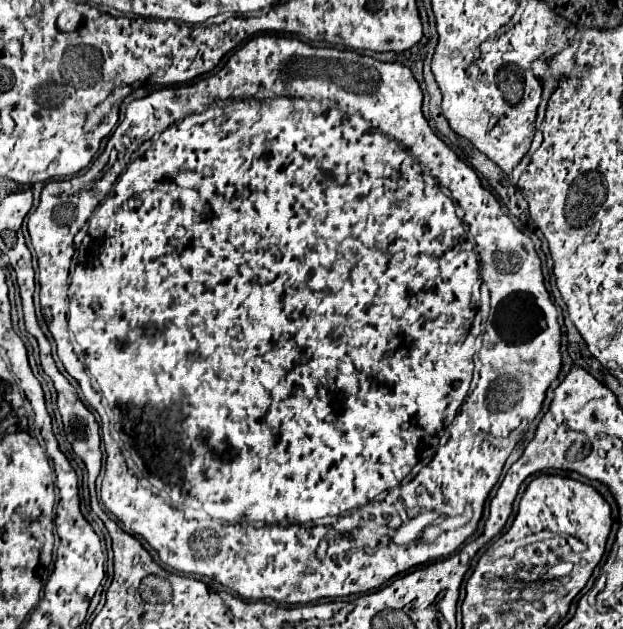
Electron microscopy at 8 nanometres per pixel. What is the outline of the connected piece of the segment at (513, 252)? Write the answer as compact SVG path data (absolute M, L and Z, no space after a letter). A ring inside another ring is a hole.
M263 34L263 36L255 36L255 38L251 38L251 40L249 40L249 42L247 42L247 44L243 44L243 46L241 46L241 48L239 48L239 50L235 50L235 52L233 52L233 54L231 54L231 56L229 56L229 60L227 60L227 62L225 62L225 66L223 66L223 68L221 68L221 70L219 70L219 72L215 72L215 74L211 74L211 76L207 76L207 78L201 78L201 80L199 80L199 82L193 82L193 84L189 84L189 86L179 86L179 88L161 88L161 90L157 90L157 92L153 92L153 94L149 94L149 96L145 96L145 98L141 98L141 100L135 100L135 102L131 102L131 104L129 104L129 106L127 106L127 110L125 110L125 118L123 118L123 122L121 122L121 124L119 124L119 126L117 126L117 128L115 128L115 132L113 132L113 134L111 134L111 138L109 138L109 142L107 142L107 146L105 146L105 150L103 150L103 156L101 156L101 158L97 158L97 160L95 160L95 162L93 162L93 166L91 166L91 168L89 168L89 172L87 172L87 174L79 174L79 176L73 176L73 178L69 178L69 180L57 180L57 182L47 182L47 186L45 186L45 188L43 188L43 192L41 192L41 202L39 202L39 206L37 206L37 210L35 210L35 212L33 212L33 214L31 214L31 216L29 216L29 222L27 222L27 226L29 226L29 230L31 230L31 232L29 232L29 236L31 236L31 234L33 234L33 236L31 236L31 242L33 242L33 248L35 248L35 254L37 254L37 262L39 262L39 284L41 284L41 292L39 292L39 298L41 298L41 308L43 308L43 310L51 310L51 318L49 318L49 320L47 320L47 324L49 324L49 332L51 332L51 334L53 334L53 338L55 338L55 342L57 342L57 354L59 354L59 358L61 358L61 362L63 362L63 366L65 366L65 370L67 370L67 372L69 372L69 374L71 374L71 376L73 376L73 378L75 378L75 380L77 380L77 382L79 382L79 386L81 386L81 390L83 390L83 396L85 396L85 400L87 400L87 402L89 402L89 404L91 404L91 406L93 406L93 408L95 408L95 410L97 410L97 412L99 412L99 414L101 414L101 420L103 420L103 424L101 424L101 430L103 430L103 442L105 442L105 448L107 448L107 466L105 466L105 478L103 478L103 484L101 484L101 502L103 502L103 506L105 506L105 508L107 508L107 510L109 510L109 512L111 512L111 514L113 514L113 516L115 516L115 517L113 517L113 518L114 518L114 519L115 519L115 520L116 520L116 519L117 519L117 522L118 522L118 520L119 520L119 522L121 522L121 524L123 524L123 526L125 526L125 528L129 528L129 530L131 530L131 532L135 532L135 534L139 534L139 536L143 536L143 538L145 538L145 540L147 540L147 542L149 542L149 544L151 544L151 546L153 546L153 548L155 548L155 550L157 550L157 554L159 554L159 560L161 560L161 562L163 562L163 564L167 564L167 566L169 566L169 568L173 568L173 570L177 570L177 572L185 572L185 574L203 574L203 576L209 576L209 578L213 578L213 580L217 580L217 582L219 582L219 584L223 584L223 586L227 586L227 588L231 588L231 590L235 590L235 592L237 592L237 594L239 594L239 596L243 596L243 598L245 598L245 600L275 600L275 602L281 602L281 604L289 604L289 606L293 606L293 604L309 604L309 602L315 602L315 600L321 600L321 598L341 598L341 596L349 596L349 594L363 594L363 592L371 592L371 590L377 590L377 588L381 588L381 586L383 586L383 584L385 584L385 582L389 582L389 580L391 580L391 578L393 578L393 576L397 576L397 574L401 574L401 572L407 572L407 570L409 570L409 568L413 568L413 566L421 566L421 564L427 564L427 562L435 562L435 560L439 560L439 558L447 558L447 556L449 556L449 554L453 554L453 552L455 552L455 550L457 550L457 548L459 548L459 546L461 546L461 544L463 544L463 542L465 542L465 540L467 540L467 538L469 538L469 536L471 536L471 534L473 534L473 532L475 532L475 528L477 528L477 522L479 522L479 518L481 518L481 514L483 514L483 506L485 506L485 500L487 500L487 496L489 496L489 492L491 492L491 488L493 488L493 486L495 486L495 484L497 484L497 480L499 480L499 476L501 476L501 470L503 470L503 464L505 464L505 460L507 460L507 456L509 456L509 452L511 452L511 450L513 450L513 448L515 448L515 444L517 444L517 442L519 442L519 440L521 440L521 438L523 438L523 434L525 434L525 432L527 432L527 428L529 428L529 424L531 424L531 422L533 422L533 420L535 420L535 416L537 416L537 414L539 414L539 410L541 410L541 404L543 404L543 400L545 400L545 392L547 392L547 388L549 388L549 386L551 386L551 382L553 382L553 380L555 380L555 378L557 378L557 376L559 376L559 370L561 370L561 352L559 352L559 346L561 346L561 328L559 328L559 322L557 322L557 310L555 310L555 304L553 304L553 302L551 302L551 296L549 296L549 292L548 292L548 291L547 291L547 288L545 288L545 282L543 282L543 270L541 270L541 260L539 260L539 256L537 256L537 252L535 252L535 246L533 246L533 240L531 240L531 238L529 238L529 236L525 236L525 234L523 234L523 232L521 232L521 230L519 230L519 228L517 228L517 226L515 226L515 224L513 224L513 220L511 220L511 218L509 218L509 216L507 216L507 214L505 214L505 210L503 210L503 208L501 208L501 206L499 206L499 202L497 202L497 200L495 200L495 196L493 196L493 194L491 194L491 192L489 192L489 190L485 190L485 188L483 188L483 186L481 186L481 180L479 180L479 176L477 176L477 172L475 172L475 170L473 170L473 168L471 168L471 166L467 166L467 164L465 164L465 162L463 162L463 160L461 160L461 158L459 158L459 156L457 156L457 154L455 154L455 152L453 152L453 150L451 150L451 148L449 148L449 146L447 146L447 144L443 144L443 142L441 142L441 140L439 140L439 138L437 138L437 136L435 136L435 134L433 134L433 136L431 136L431 138L429 138L429 130L431 130L431 128L429 128L429 122L427 122L427 120L425 120L425 116L423 116L423 110L421 110L421 104L423 104L423 94L421 94L421 88L419 88L419 84L417 84L417 80L415 80L415 78L413 78L413 74L411 74L411 70L409 70L409 68L407 68L407 66L403 66L403 64L397 64L397 62L379 62L379 60L375 60L375 58L371 58L371 56L363 56L363 54L357 54L357 52L351 52L351 50L337 50L337 48L315 48L315 46L309 46L309 44L305 44L305 42L301 42L301 40L297 40L297 38L283 38L283 36L271 36L271 34ZM261 90L271 90L271 92L275 92L275 94L277 94L277 96L265 96L265 100L243 100L243 98L251 98L251 96L255 96L255 94L257 94L257 92L261 92ZM197 104L205 104L205 108L207 108L207 110L205 110L205 112L201 112L201 116L191 116L191 114L199 114L199 112L197 112ZM151 138L153 138L153 142L151 142L151 146L149 146L149 148L147 148L147 150L145 150L145 152L143 152L143 154L141 154L141 156L139 156L139 158L135 158L135 160L133 160L133 162L129 162L129 156L131 156L131 154L133 154L133 152L135 152L135 150L137 150L137 148L139 148L139 146L141 146L141 144L143 144L143 142L145 142L145 140L151 140ZM405 150L409 150L409 152L411 152L411 154L413 154L413 156L415 156L415 158L417 158L417 160L419 160L419 162L421 162L421 164L423 164L423 166L425 166L425 168L421 168L421 164L413 164L413 160L409 160L409 152L405 152ZM177 184L179 184L179 186L193 186L193 188L189 188L189 192L181 192L181 188L177 188ZM441 186L445 186L445 188L449 188L449 190L451 190L451 198L453 198L453 200L451 200L451 198L449 198L449 194L447 194L447 192L443 192L443 188L441 188ZM453 202L455 202L455 204L457 204L457 206L459 206L459 208L461 208L461 212L465 212L465 216L463 216L463 220L465 220L465 222L467 222L467 226L469 226L469 232L471 232L471 234L473 234L473 238L475 238L475 242L477 242L477 248L479 248L479 256L481 256L481 276L479 276L479 262L477 262L477 256L475 256L475 252L473 252L473 246L471 246L471 244L469 244L469 240L467 240L467 232L465 232L465 226L463 226L463 220L461 220L461 218L459 218L459 216L457 216L457 210L455 210L455 204L453 204ZM77 232L88 232L88 235L89 235L89 238L91 238L91 256L89 256L89 260L91 260L91 263L90 263L90 262L89 262L89 261L88 261L88 259L87 259L87 256L86 256L86 261L85 261L85 262L86 262L86 263L85 263L85 265L84 265L84 268L76 268L76 266L79 266L79 261L78 261L78 260L79 260L79 258L78 258L78 256L79 256L79 252L80 252L80 245L81 245L81 244L82 244L82 240L84 240L84 238L85 238L85 237L86 237L86 233L78 233L78 234L77 234ZM481 278L483 278L483 282L485 282L485 284L487 284L487 286L489 286L489 292L491 292L491 314L489 314L489 318L487 318L487 324L485 324L485 328L487 328L487 330L485 330L485 331L482 331L482 318L481 318L481 314L479 314L479 286L481 286ZM87 368L89 368L89 372L91 372L91 376L95 376L95 378L97 378L97 382L99 382L99 388L100 388L100 389L99 389L99 390L98 390L98 391L97 391L97 390L93 390L93 386L91 386L91 384L89 384L89 378L90 378L90 376L89 376L89 373L88 373L88 370L87 370ZM109 418L111 418L111 422L113 422L113 428L115 428L115 432L117 432L117 434L119 434L119 436L121 436L121 438L125 438L125 442L127 442L127 446L129 446L129 448L135 448L135 450L137 450L137 454L139 454L139 456L141 456L141 460L143 460L143 464L145 464L145 466L147 466L147 469L146 469L146 467L145 467L145 466L143 466L143 467L142 467L142 468L138 468L138 469L137 469L137 471L132 471L132 470L130 470L130 469L129 469L129 468L127 468L127 464L125 464L125 458L123 458L123 452L121 452L121 448L119 448L119 444L117 444L117 442L115 442L115 440L113 440L113 438L111 438L111 434L109 434ZM427 457L431 457L431 461L430 461L430 463L431 463L431 466L425 466L425 468L423 468L423 470L421 470L421 472L419 472L419 474L417 474L417 476L415 476L415 486L417 486L417 488L421 488L421 496L419 496L419 508L421 508L421 512L423 512L423 510L437 510L437 512L439 512L439 516L441 516L441 520L443 520L443 518L447 518L447 516L461 516L461 514L463 514L463 512L465 512L465 506L467 506L467 504L469 504L469 506L471 506L471 510L473 510L473 516L471 516L471 520L469 520L469 522L467 522L467 524L465 524L465 526L459 526L459 528L457 528L457 530L453 530L453 532L443 532L443 534L441 534L441 536L439 536L439 538L437 538L437 540L435 540L435 542L433 542L433 544L421 544L421 546L415 546L415 544L409 544L409 546L397 546L397 544L395 544L395 542L391 542L391 538L389 538L389 536L387 536L387 524L389 524L389 522L391 522L391 516L385 516L385 508L381 508L381 512L375 512L375 514L369 514L369 516L357 516L357 518L359 518L359 522L357 522L357 524L355 524L355 526L345 526L345 528L341 528L341 530L343 530L343 532L353 532L353 538L351 538L351 540L337 540L337 544L333 544L333 548L329 548L329 550L327 550L327 556L325 556L325 560L323 560L323 562L321 562L321 560L319 560L319 558L317 558L317 546L319 546L319 542L321 542L321 538L323 538L323 536L325 536L325 534L327 534L327 530L329 530L329 528L331 528L331 526L316 526L316 525L332 525L332 524L334 524L334 523L335 523L335 522L336 522L336 521L337 521L337 519L338 519L338 517L337 517L337 516L339 516L339 514L343 514L343 512L345 512L345 513L344 513L344 514L343 514L343 515L344 515L344 516L346 516L346 515L348 515L348 514L350 514L350 513L351 513L351 512L352 512L352 511L347 511L347 510L351 510L351 508L355 508L355 506L361 506L361 502L363 502L363 500L365 500L365 502L367 502L367 503L368 503L368 502L369 502L369 500L372 500L372 501L381 501L381 500L383 500L383 499L384 499L384 498L385 498L385 497L386 497L386 495L387 495L387 493L388 493L388 491L389 491L389 490L391 490L391 488L395 488L395 486L399 486L399 484L401 484L401 480L403 480L403 478L405 478L405 476L407 476L407 474L409 474L409 472L411 472L411 468L413 468L413 466L415 466L415 464L417 464L417 462L419 462L419 460L421 460L421 458L427 458ZM155 478L157 478L157 482L161 482L161 484L157 484L157 486L159 486L159 488L163 488L163 489L157 489L157 488L155 488L155 487L154 487L154 486L153 486L153 485L152 485L152 484L151 484L151 482L155 482Z

